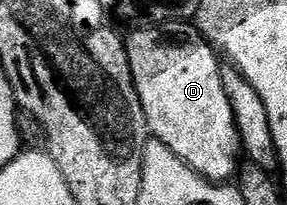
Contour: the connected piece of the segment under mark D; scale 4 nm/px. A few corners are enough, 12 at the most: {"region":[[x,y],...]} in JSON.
{"region":[[193,23],[125,41],[150,134],[209,181],[242,147]]}

